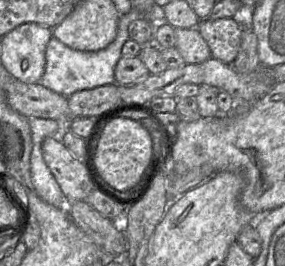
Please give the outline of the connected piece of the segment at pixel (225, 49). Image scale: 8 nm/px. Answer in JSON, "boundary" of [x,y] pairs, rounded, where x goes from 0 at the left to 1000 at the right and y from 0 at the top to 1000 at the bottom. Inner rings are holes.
{"boundary":[[[839,68],[705,71],[691,109],[730,165],[744,218],[814,244],[846,169],[853,94]]]}

